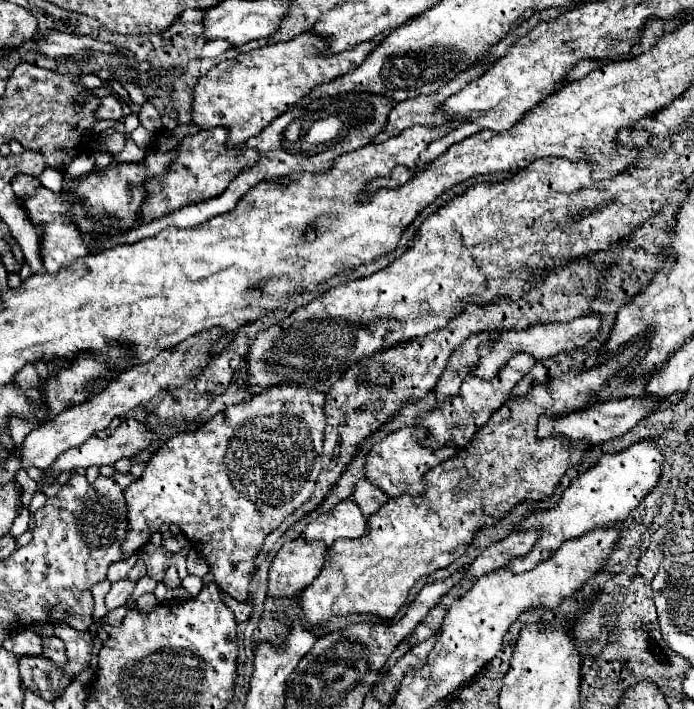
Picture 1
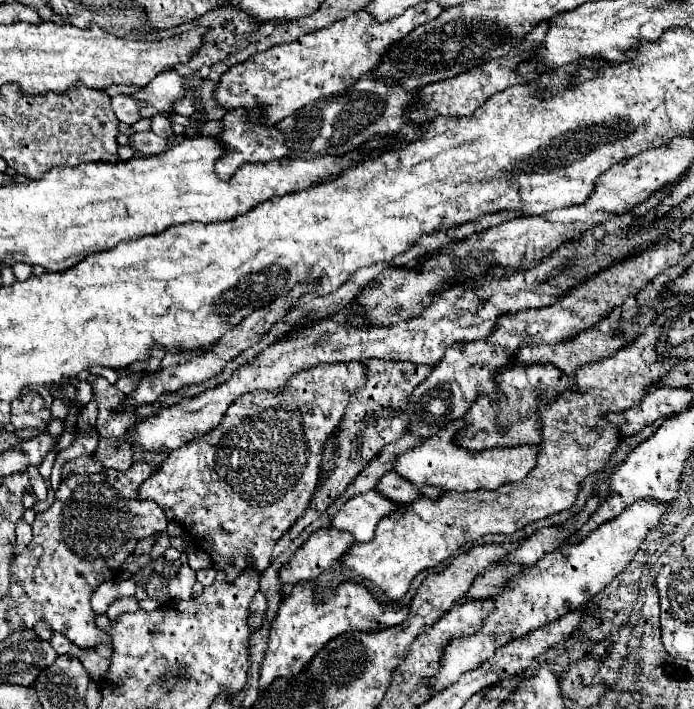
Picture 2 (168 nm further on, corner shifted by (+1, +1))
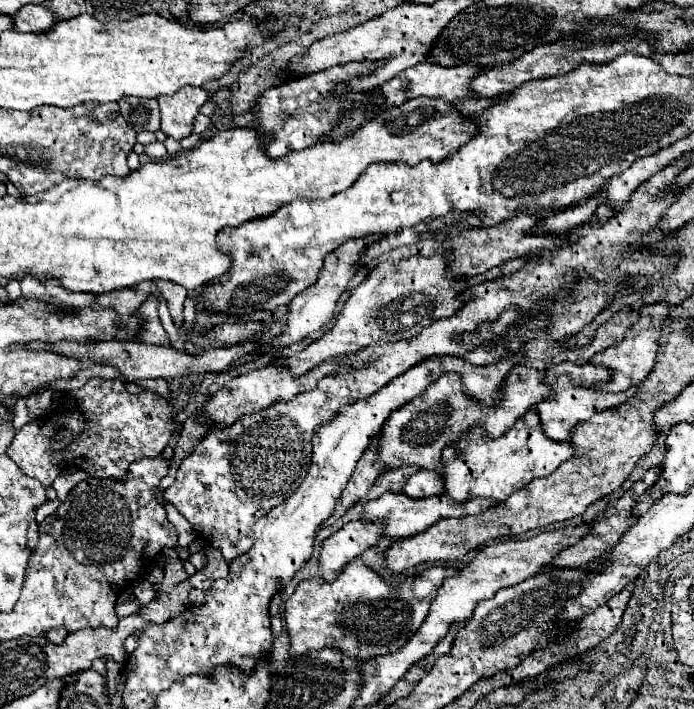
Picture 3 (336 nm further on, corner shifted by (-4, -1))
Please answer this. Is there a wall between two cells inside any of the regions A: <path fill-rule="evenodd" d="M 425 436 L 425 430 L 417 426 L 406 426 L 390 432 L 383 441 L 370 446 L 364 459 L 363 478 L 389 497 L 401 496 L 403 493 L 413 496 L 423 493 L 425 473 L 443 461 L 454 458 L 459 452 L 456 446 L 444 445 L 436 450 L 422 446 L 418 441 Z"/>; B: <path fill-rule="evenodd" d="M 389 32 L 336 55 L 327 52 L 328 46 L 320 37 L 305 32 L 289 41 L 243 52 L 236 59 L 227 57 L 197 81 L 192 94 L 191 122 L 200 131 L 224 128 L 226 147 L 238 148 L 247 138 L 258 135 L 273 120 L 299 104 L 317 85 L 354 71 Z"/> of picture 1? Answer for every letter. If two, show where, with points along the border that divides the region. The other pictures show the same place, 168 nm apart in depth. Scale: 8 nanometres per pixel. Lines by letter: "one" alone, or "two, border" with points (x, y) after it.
A: one
B: one

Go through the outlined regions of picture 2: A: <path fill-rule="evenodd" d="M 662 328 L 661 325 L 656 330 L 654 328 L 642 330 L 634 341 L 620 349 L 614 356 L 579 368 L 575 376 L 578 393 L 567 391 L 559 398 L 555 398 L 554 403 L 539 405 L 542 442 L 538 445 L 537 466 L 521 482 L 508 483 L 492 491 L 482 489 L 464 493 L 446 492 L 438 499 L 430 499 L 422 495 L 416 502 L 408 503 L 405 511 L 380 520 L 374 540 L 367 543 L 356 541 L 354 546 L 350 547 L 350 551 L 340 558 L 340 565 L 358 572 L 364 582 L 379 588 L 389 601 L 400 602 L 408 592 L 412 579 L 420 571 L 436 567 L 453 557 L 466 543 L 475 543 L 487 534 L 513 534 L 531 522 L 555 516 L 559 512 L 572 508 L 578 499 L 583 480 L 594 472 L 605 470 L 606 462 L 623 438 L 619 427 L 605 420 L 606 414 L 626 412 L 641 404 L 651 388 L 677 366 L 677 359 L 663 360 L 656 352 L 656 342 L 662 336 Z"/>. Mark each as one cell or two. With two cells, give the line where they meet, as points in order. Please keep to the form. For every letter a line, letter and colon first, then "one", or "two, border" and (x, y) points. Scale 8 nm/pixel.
A: one

